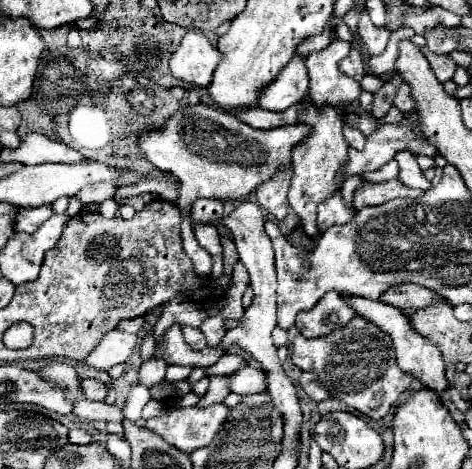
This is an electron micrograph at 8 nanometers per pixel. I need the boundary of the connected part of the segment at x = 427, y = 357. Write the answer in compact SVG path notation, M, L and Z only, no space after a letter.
M345 296L345 302L349 302L349 306L353 306L353 310L359 316L365 316L373 324L381 326L381 330L391 334L393 348L397 352L397 364L399 364L399 368L403 368L403 372L415 376L419 382L423 382L427 388L431 388L435 392L443 392L447 388L445 362L443 362L443 356L441 356L441 350L435 344L431 344L429 340L425 340L421 334L417 334L411 328L407 316L401 310L397 310L397 308L393 308L389 304L377 302L377 300L365 300L365 298L355 298L355 296Z

